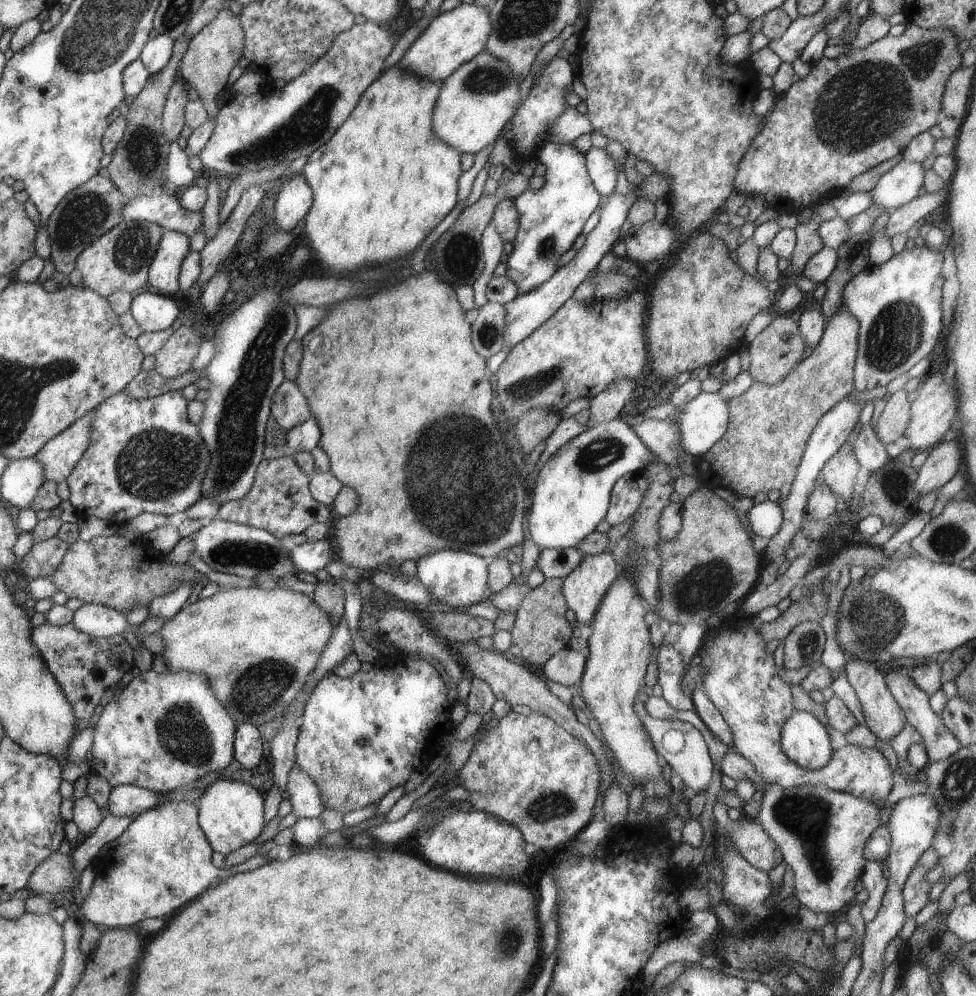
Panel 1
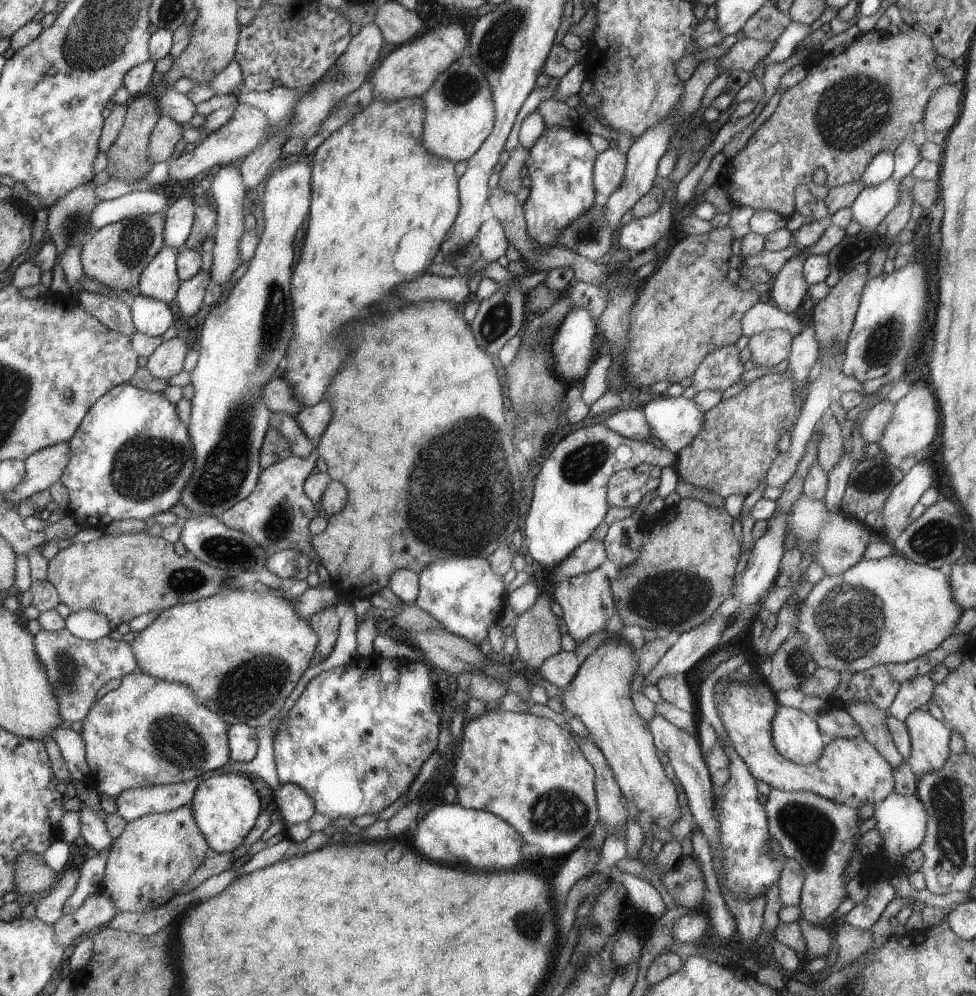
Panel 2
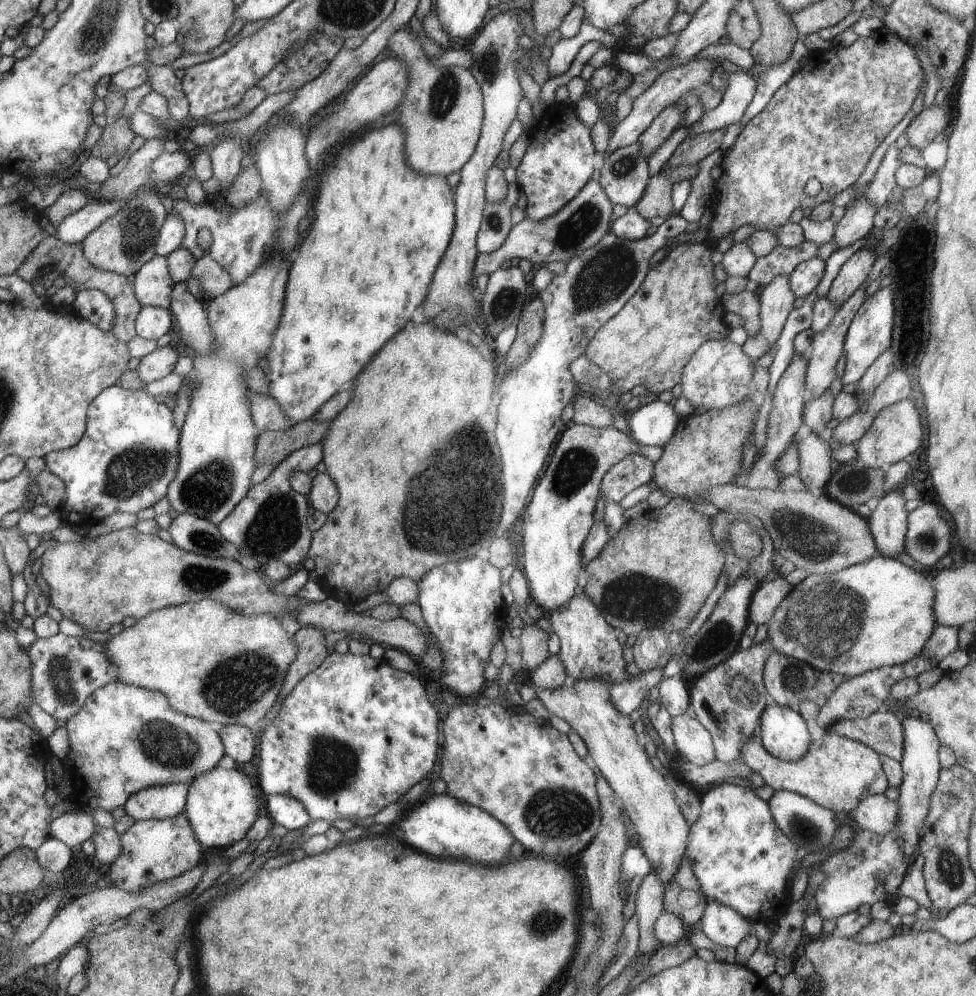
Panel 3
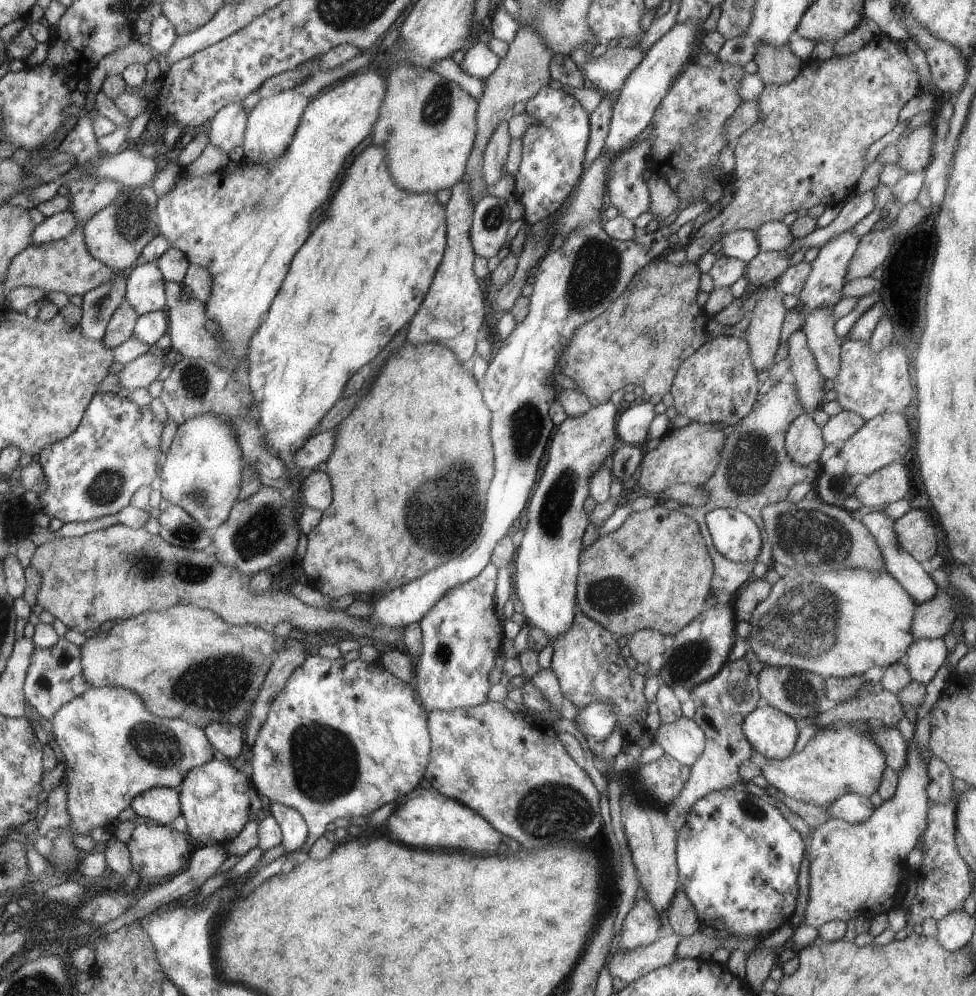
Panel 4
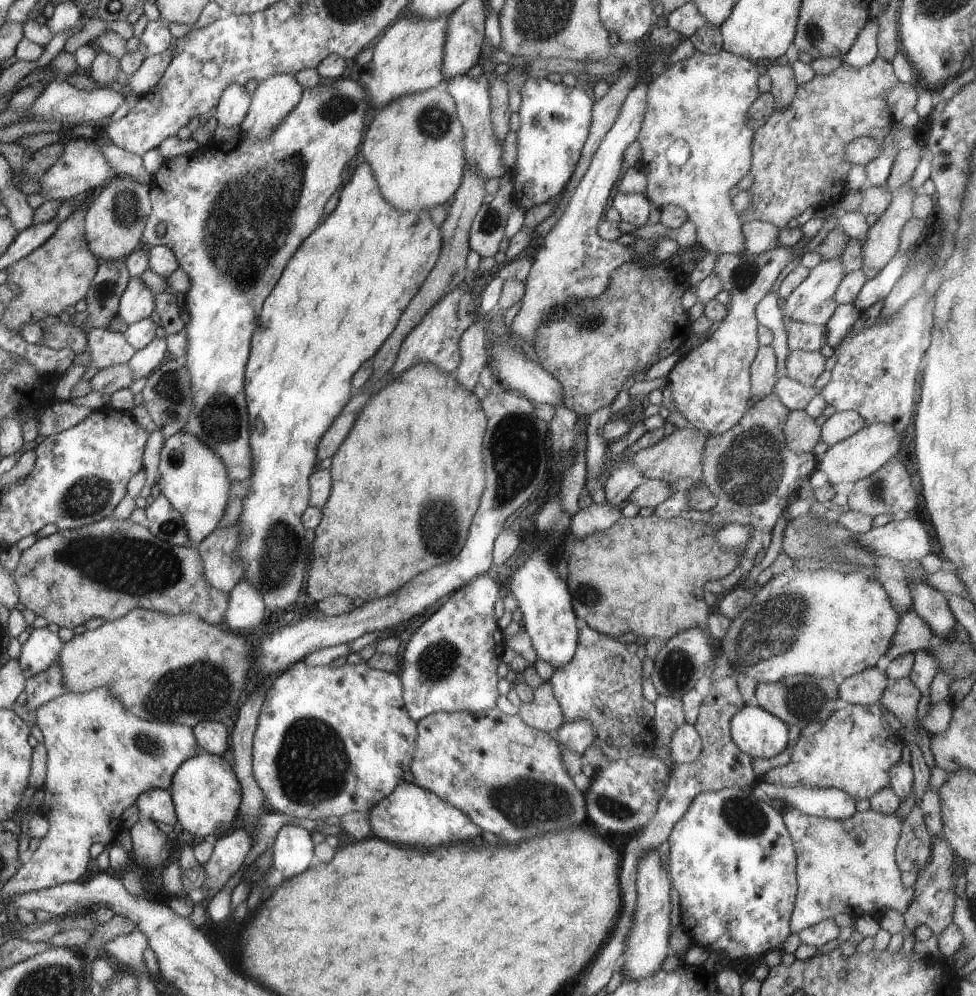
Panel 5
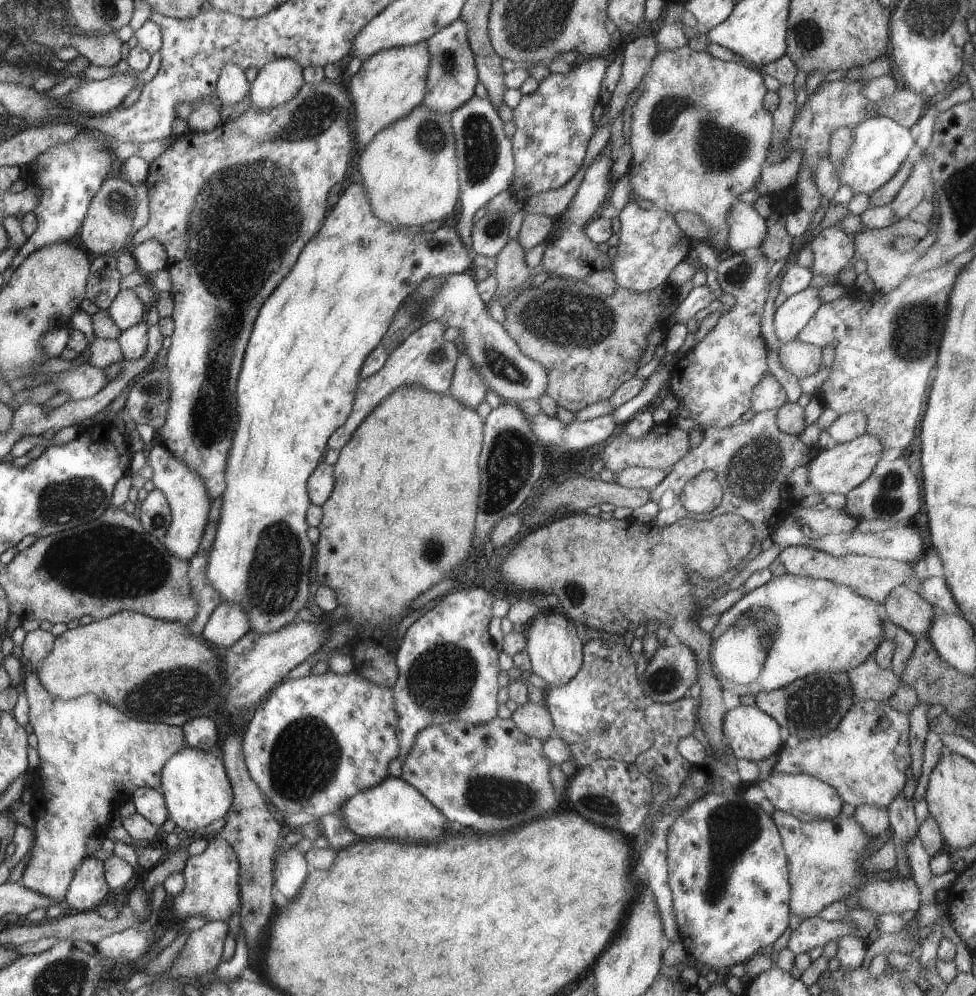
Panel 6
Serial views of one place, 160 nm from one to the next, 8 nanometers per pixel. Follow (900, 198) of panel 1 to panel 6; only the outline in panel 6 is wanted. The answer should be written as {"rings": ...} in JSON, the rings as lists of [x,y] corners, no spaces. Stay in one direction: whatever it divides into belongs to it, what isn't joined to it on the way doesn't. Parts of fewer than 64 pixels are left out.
{"rings":[[[811,285],[790,295],[776,309],[774,316],[774,330],[780,342],[785,343],[796,339],[798,333],[823,304],[820,288]]]}

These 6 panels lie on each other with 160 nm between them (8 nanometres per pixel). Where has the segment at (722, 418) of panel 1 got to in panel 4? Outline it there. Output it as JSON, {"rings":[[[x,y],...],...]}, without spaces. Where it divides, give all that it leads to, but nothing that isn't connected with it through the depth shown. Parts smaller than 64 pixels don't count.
{"rings":[[[650,401],[625,410],[618,418],[616,428],[619,441],[636,446],[648,443],[648,426],[656,415],[654,405]]]}

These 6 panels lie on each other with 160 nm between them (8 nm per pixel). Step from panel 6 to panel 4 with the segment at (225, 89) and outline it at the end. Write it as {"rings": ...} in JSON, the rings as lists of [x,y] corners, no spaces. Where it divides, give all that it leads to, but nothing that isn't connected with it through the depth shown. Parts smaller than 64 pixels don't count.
{"rings":[[[242,103],[227,104],[214,115],[210,124],[209,143],[231,158],[238,156],[247,127],[247,114]]]}

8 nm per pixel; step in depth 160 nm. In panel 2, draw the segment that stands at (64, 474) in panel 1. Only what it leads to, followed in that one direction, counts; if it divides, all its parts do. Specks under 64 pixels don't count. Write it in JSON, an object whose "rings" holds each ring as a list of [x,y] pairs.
{"rings":[[[69,442],[53,444],[35,452],[26,458],[26,474],[22,483],[13,491],[2,493],[2,496],[13,505],[18,506],[21,500],[50,488],[61,480],[64,469],[69,463],[71,448]]]}

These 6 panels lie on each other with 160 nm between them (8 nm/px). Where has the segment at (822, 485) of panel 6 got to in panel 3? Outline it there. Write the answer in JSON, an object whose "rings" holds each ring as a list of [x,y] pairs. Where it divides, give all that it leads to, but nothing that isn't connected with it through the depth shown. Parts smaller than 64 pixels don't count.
{"rings":[[[908,398],[883,408],[875,416],[868,432],[856,443],[858,454],[856,459],[868,468],[888,468],[902,459],[910,459],[915,450],[922,446],[922,422],[914,405],[914,399]]]}

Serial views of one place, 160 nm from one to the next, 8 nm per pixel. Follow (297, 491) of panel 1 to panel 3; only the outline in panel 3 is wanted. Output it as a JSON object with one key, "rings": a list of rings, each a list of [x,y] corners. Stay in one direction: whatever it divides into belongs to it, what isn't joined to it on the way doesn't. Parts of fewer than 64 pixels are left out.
{"rings":[[[322,443],[308,445],[294,451],[287,456],[269,475],[266,480],[250,487],[249,494],[233,508],[233,511],[217,527],[225,535],[226,540],[238,545],[244,556],[254,556],[265,565],[271,558],[285,562],[288,566],[294,567],[308,557],[310,545],[313,540],[313,530],[309,528],[308,520],[312,511],[312,505],[307,496],[292,491],[292,478],[296,473],[310,473],[315,471],[316,466],[324,459]]]}

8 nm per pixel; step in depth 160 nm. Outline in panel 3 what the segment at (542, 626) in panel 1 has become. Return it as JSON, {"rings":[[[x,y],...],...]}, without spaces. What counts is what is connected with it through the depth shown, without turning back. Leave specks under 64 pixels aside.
{"rings":[[[537,623],[525,625],[519,637],[522,664],[531,671],[536,670],[551,655],[547,645],[549,632],[542,630]]]}

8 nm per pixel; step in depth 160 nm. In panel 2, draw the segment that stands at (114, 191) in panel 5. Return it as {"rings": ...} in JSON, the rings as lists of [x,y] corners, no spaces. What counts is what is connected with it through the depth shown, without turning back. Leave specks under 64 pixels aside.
{"rings":[[[156,213],[124,219],[96,230],[81,246],[83,271],[88,278],[98,280],[107,289],[135,292],[142,271],[149,266],[158,251],[165,245],[164,226],[164,213]]]}

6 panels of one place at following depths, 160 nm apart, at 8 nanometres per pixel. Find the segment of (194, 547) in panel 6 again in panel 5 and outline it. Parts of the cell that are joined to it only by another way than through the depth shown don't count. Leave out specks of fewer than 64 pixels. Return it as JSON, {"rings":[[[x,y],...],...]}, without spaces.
{"rings":[[[178,431],[166,439],[161,449],[156,484],[161,494],[184,517],[192,547],[196,547],[196,544],[217,530],[228,510],[229,494],[232,490],[229,469],[217,452],[192,433]]]}

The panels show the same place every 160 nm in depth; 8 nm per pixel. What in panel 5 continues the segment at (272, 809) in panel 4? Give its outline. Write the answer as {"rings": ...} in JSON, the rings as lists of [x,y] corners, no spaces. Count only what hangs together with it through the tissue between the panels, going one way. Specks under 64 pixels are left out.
{"rings":[[[285,824],[273,844],[273,868],[277,876],[289,879],[314,864],[315,845],[311,832],[296,824]]]}

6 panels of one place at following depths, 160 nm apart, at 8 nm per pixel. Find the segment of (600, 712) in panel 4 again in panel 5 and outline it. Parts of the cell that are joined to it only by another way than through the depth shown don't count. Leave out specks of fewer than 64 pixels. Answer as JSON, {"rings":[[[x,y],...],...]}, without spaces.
{"rings":[[[589,720],[564,721],[555,735],[559,743],[562,743],[566,748],[575,750],[581,756],[588,746],[595,744],[595,728]]]}

